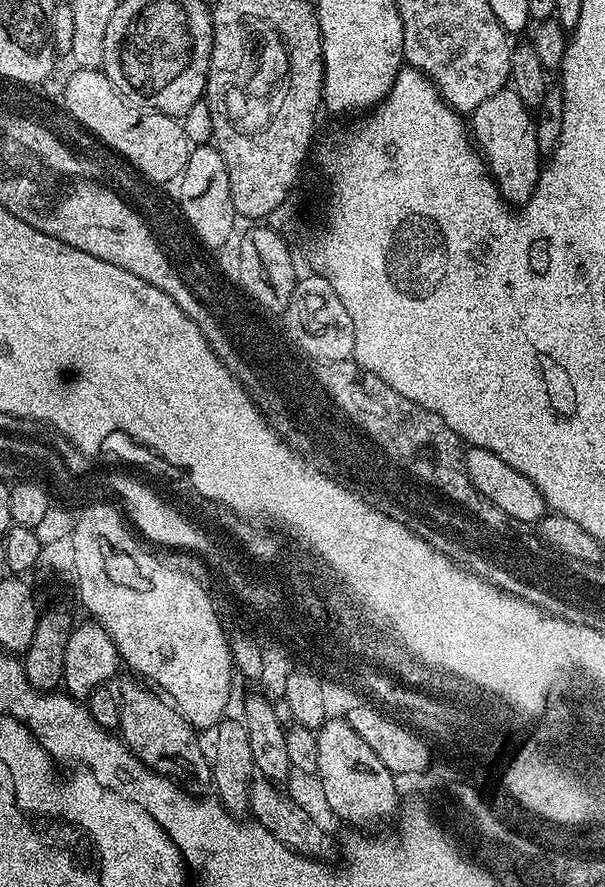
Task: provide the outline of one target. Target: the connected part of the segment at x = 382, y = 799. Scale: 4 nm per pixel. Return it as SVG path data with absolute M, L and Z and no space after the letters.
M328 718L316 732L318 742L318 770L316 776L321 779L323 793L330 802L330 809L334 812L340 822L345 825L353 824L353 829L368 830L371 824L376 824L379 820L384 820L396 808L396 797L398 791L393 785L393 774L382 764L382 761L370 746L354 734L354 726L348 724L347 719L333 720Z

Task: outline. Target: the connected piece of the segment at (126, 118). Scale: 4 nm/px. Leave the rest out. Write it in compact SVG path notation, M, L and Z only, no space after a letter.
M76 68L72 74L74 78L68 85L68 106L72 108L74 118L86 129L104 136L108 143L128 153L156 186L164 186L167 180L175 181L184 171L190 151L183 123L177 117L129 102L99 68Z

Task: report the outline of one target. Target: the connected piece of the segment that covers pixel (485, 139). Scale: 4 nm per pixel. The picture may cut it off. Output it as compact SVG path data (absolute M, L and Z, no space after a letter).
M511 86L504 88L498 94L494 94L494 98L486 98L486 102L482 102L482 106L478 106L478 110L470 113L470 136L478 145L478 151L484 158L484 163L488 166L488 171L491 172L493 180L496 182L496 189L500 191L501 196L505 201L512 206L523 206L528 199L532 197L532 192L536 188L536 184L540 180L540 169L542 167L542 155L538 148L538 138L535 136L536 122L533 113L524 105L522 98L518 98L518 94Z

